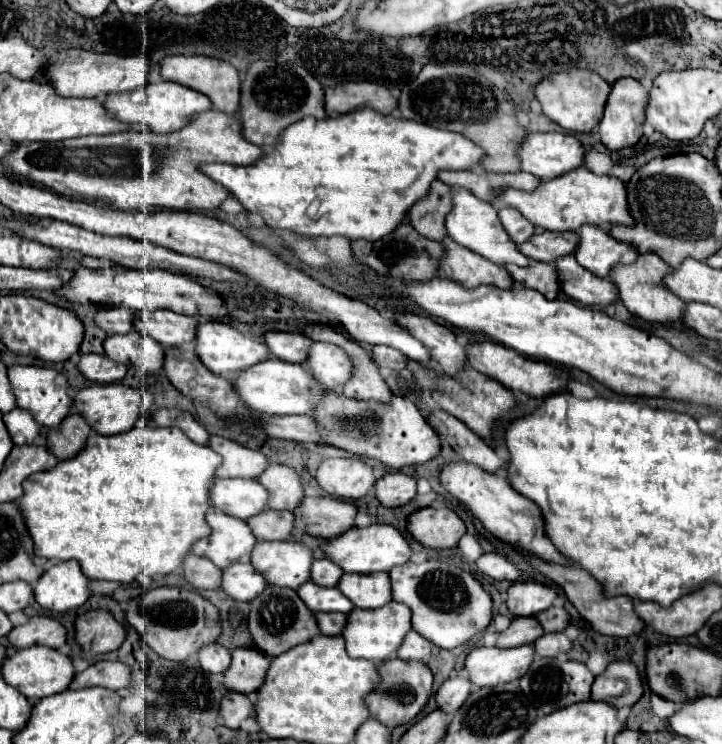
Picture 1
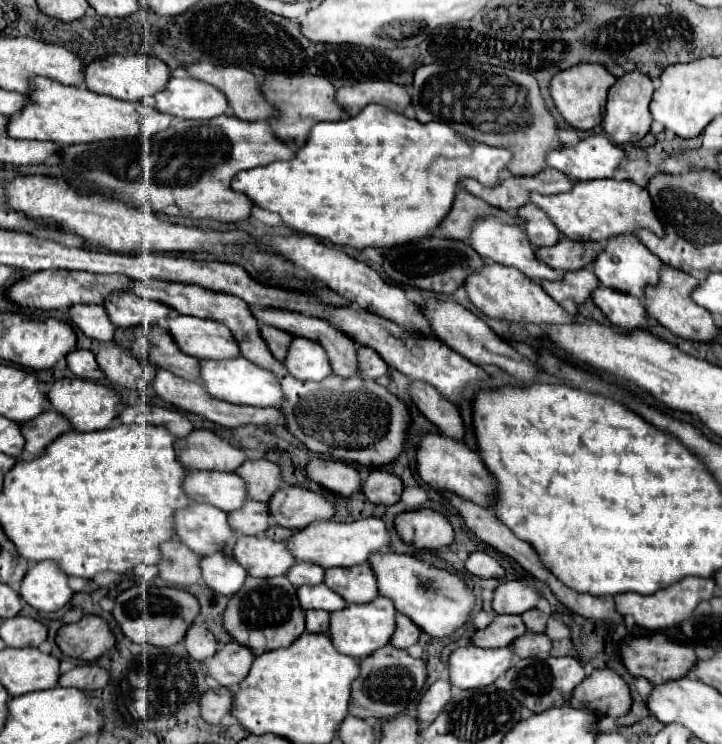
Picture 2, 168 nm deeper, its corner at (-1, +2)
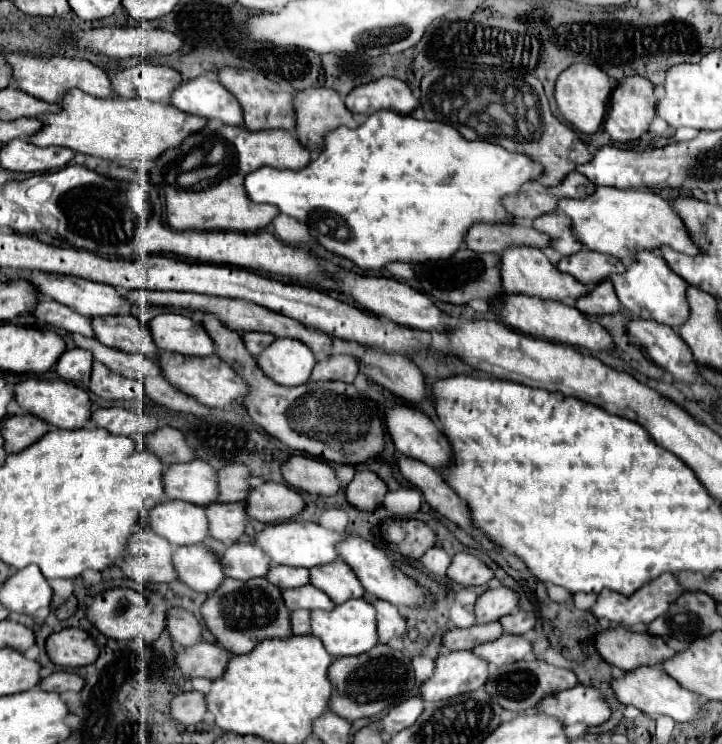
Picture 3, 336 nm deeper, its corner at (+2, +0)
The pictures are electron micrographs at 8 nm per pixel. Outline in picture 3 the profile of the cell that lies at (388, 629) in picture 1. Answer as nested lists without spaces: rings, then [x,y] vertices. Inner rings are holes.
[[[371,598],[349,600],[341,606],[335,606],[331,612],[313,610],[311,618],[313,618],[311,632],[317,638],[321,638],[321,642],[325,644],[325,650],[329,650],[329,654],[333,654],[335,658],[359,656],[369,652],[377,644],[377,610]]]

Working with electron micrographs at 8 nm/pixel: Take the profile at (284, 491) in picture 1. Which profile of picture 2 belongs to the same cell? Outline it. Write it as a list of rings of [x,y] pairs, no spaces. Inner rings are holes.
[[[246,460],[236,474],[248,484],[248,498],[258,502],[268,502],[276,490],[280,490],[280,468],[268,460]]]

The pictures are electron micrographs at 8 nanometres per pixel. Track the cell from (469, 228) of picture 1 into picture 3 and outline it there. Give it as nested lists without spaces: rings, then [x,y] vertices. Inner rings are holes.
[[[509,246],[499,252],[501,256],[501,282],[505,292],[517,292],[517,294],[529,294],[529,296],[539,296],[543,300],[561,300],[565,304],[573,304],[585,290],[587,286],[577,282],[573,276],[557,270],[543,250],[533,248],[533,246]]]

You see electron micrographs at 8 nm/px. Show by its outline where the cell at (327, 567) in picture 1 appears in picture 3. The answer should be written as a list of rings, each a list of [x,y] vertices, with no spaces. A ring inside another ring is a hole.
[[[271,566],[267,578],[275,586],[281,586],[283,590],[287,590],[287,588],[297,588],[297,586],[309,584],[309,570],[293,568],[293,566]]]

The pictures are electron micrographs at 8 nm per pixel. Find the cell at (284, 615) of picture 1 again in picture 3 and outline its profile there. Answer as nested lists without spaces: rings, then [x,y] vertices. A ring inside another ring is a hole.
[[[227,578],[221,590],[203,602],[201,614],[219,644],[233,654],[247,654],[265,638],[283,640],[291,636],[291,614],[283,602],[283,594],[267,578],[253,578],[247,582]]]

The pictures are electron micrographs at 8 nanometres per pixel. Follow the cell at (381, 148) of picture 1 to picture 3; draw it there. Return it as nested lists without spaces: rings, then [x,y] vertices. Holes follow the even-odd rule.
[[[379,110],[377,114],[367,116],[367,120],[357,126],[357,128],[337,128],[329,134],[325,134],[325,146],[319,152],[319,156],[315,160],[311,160],[305,168],[301,170],[277,170],[271,166],[259,168],[255,172],[251,172],[247,176],[245,182],[245,190],[247,196],[253,202],[263,202],[263,204],[275,204],[279,208],[279,212],[295,218],[301,224],[307,224],[309,234],[327,250],[349,258],[351,262],[355,262],[359,268],[369,270],[369,268],[383,268],[389,262],[427,262],[427,260],[441,260],[441,258],[449,258],[449,254],[453,254],[453,250],[457,250],[461,246],[461,238],[465,238],[465,230],[469,230],[469,226],[473,222],[499,222],[499,220],[509,220],[509,214],[505,212],[505,208],[501,206],[501,198],[503,196],[511,196],[517,194],[521,184],[529,182],[531,178],[535,178],[537,174],[541,174],[541,166],[537,166],[537,162],[533,162],[529,156],[525,154],[517,154],[517,152],[509,152],[501,146],[489,144],[489,142],[469,142],[465,140],[457,130],[453,130],[451,126],[445,126],[441,122],[429,122],[429,120],[415,120],[411,116],[401,116],[395,114],[393,110]]]

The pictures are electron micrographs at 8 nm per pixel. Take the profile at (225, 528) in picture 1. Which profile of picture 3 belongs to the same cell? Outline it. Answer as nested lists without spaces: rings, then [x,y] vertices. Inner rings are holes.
[[[165,500],[149,512],[151,530],[167,538],[173,546],[199,546],[209,536],[205,508],[191,502]]]

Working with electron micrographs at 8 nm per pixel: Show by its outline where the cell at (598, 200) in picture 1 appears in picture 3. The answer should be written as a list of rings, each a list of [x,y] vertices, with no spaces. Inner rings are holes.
[[[599,186],[583,200],[559,200],[557,210],[571,218],[571,232],[589,250],[613,254],[621,260],[633,258],[637,250],[657,250],[661,244],[671,246],[677,252],[695,256],[697,246],[689,242],[689,234],[673,212],[671,204],[651,190],[619,190]]]

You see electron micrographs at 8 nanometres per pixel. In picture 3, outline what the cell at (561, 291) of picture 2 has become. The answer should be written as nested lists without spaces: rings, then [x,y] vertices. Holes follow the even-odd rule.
[[[607,280],[595,284],[585,296],[575,300],[575,308],[583,314],[615,314],[619,312],[619,300],[615,296],[613,284]]]

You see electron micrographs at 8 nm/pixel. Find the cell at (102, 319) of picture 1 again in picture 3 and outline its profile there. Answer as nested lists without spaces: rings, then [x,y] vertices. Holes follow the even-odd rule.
[[[49,298],[39,300],[39,306],[35,310],[35,316],[55,328],[63,328],[67,332],[77,332],[83,334],[87,338],[95,338],[93,326],[91,326],[91,318],[77,314],[73,308],[53,302]]]

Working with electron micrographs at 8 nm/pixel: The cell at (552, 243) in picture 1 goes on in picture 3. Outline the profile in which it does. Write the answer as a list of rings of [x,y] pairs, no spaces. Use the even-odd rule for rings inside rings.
[[[583,248],[577,254],[561,258],[557,268],[561,272],[571,274],[581,284],[589,284],[589,286],[593,286],[593,282],[605,280],[605,276],[609,276],[613,272],[625,270],[625,266],[619,258],[607,256],[607,254],[601,254],[601,252],[593,252],[593,250],[587,250],[587,248]]]

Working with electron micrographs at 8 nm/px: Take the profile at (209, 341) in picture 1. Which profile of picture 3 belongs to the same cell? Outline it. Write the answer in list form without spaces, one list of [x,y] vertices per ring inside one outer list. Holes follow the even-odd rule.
[[[159,314],[149,322],[155,344],[167,352],[185,356],[211,356],[215,344],[207,330],[181,314]]]

